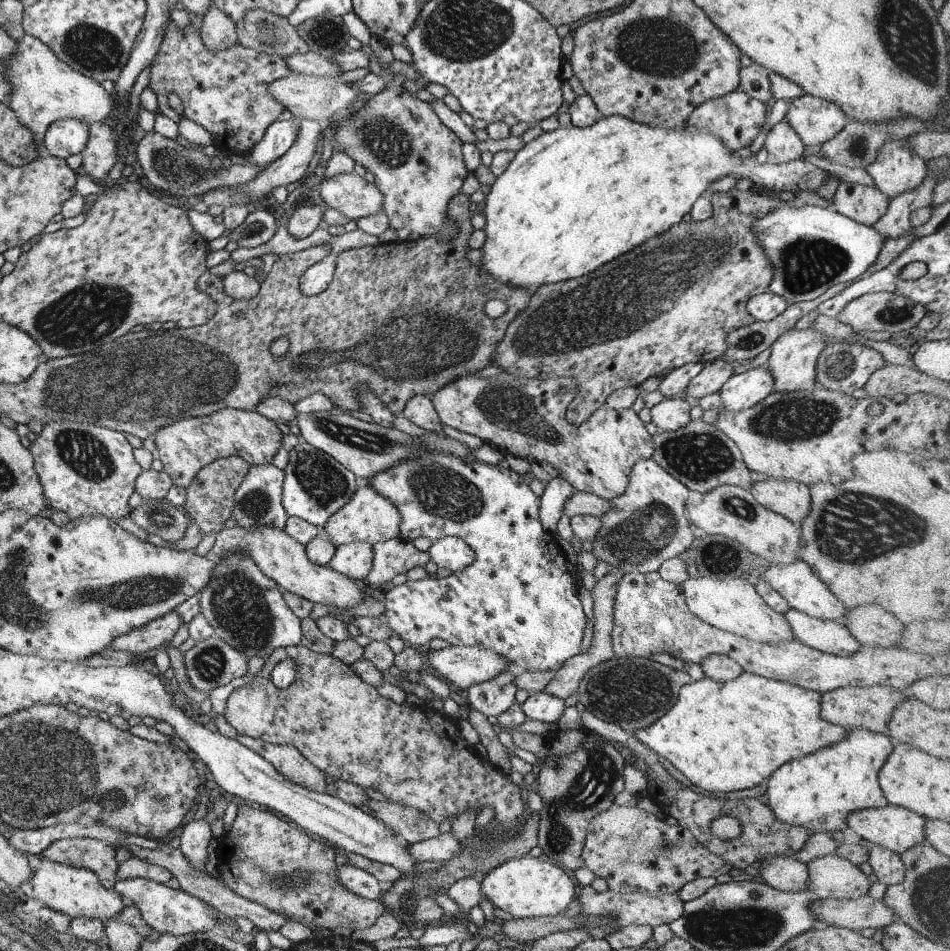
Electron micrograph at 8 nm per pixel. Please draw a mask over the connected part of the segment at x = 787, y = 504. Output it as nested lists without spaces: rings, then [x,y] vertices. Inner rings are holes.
[[[768,478],[750,486],[754,498],[766,508],[801,524],[811,511],[809,486],[793,480]]]

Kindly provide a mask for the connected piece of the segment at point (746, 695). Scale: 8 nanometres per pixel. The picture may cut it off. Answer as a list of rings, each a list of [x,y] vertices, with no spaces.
[[[746,671],[728,682],[705,676],[685,684],[676,704],[662,718],[635,732],[640,742],[669,760],[696,788],[716,793],[754,788],[765,783],[783,764],[835,745],[848,735],[847,729],[821,717],[821,693]]]

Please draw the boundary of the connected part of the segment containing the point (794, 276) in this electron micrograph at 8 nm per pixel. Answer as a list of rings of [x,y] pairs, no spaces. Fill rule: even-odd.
[[[783,203],[780,208],[769,210],[762,218],[756,219],[751,229],[773,266],[774,276],[768,290],[784,298],[788,305],[816,300],[828,288],[860,278],[876,262],[885,243],[874,227],[867,227],[827,207],[814,205],[793,207],[791,203]]]

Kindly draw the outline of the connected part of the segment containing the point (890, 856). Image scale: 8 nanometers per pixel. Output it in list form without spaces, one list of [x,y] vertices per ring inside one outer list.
[[[872,845],[869,851],[870,866],[879,882],[890,885],[897,885],[904,880],[905,866],[902,859],[896,853],[880,845]]]

